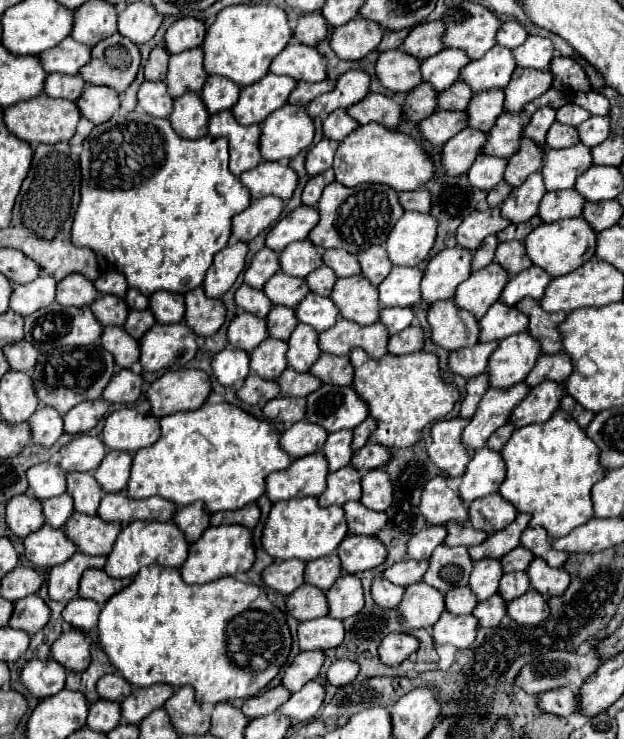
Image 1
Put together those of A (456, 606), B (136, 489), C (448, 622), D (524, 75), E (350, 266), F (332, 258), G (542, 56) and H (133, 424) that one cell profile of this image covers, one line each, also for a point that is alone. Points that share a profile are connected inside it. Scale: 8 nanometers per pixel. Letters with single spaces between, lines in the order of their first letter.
A
B
C
D
E F
G
H

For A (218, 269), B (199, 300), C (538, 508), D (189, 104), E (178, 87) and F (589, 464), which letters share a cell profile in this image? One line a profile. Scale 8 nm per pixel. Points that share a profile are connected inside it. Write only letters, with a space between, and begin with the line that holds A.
A
B
C F
D
E

